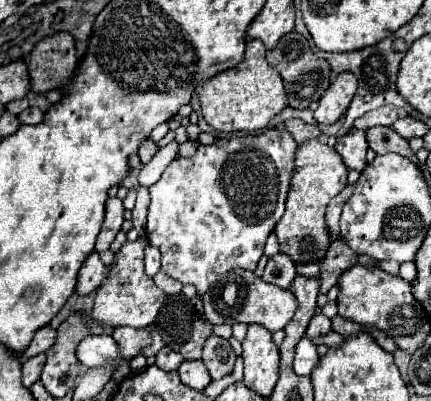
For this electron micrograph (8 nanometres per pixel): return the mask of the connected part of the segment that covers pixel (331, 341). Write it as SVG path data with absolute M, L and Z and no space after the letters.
M329 332L329 334L321 336L321 338L313 338L313 344L317 344L317 346L325 344L327 348L337 348L337 346L343 344L343 336L339 336L337 332Z

